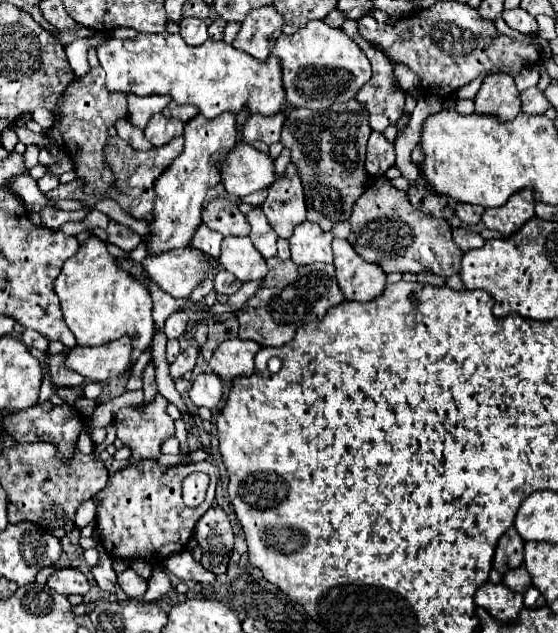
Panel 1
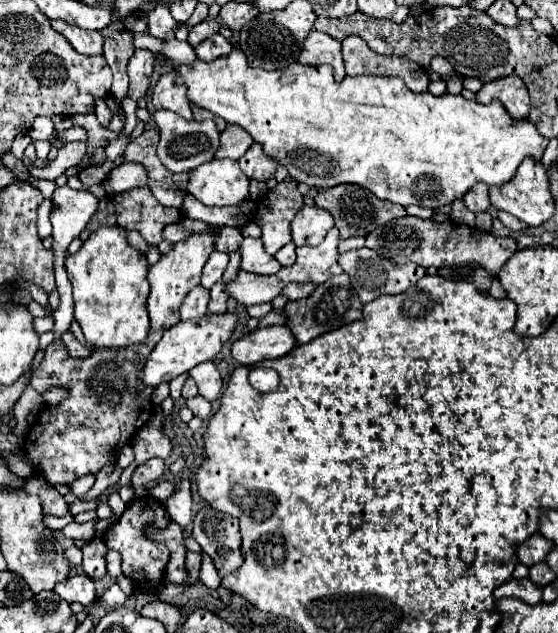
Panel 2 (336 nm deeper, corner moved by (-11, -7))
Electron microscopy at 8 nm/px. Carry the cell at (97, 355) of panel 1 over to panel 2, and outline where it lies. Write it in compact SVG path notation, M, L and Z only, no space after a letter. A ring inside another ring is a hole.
M226 313L226 315L214 315L214 317L202 317L194 321L178 321L170 329L164 331L162 339L156 343L148 359L144 361L140 369L140 379L144 385L160 385L160 383L170 383L174 377L188 373L192 367L196 367L202 361L212 361L222 345L230 339L230 333L236 327L236 317Z

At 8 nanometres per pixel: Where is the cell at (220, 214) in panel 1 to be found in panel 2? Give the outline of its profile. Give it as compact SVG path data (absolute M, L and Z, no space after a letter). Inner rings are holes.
M220 227L220 235L216 239L216 249L224 253L232 253L242 243L242 233L236 227Z

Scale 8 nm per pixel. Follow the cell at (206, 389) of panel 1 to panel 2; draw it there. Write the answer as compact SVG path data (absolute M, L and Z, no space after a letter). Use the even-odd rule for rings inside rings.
M212 361L200 363L200 367L194 367L188 375L196 381L198 395L202 395L204 399L214 401L220 395L222 379L220 379L220 373L218 373L218 369L216 369L216 365Z

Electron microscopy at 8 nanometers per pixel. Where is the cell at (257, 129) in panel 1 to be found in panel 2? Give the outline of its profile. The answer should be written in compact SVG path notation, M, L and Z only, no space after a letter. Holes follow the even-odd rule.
M254 143L238 161L240 169L250 177L250 179L258 179L258 181L268 181L274 177L276 173L276 159L268 159L268 155L264 155L262 147L258 143Z

